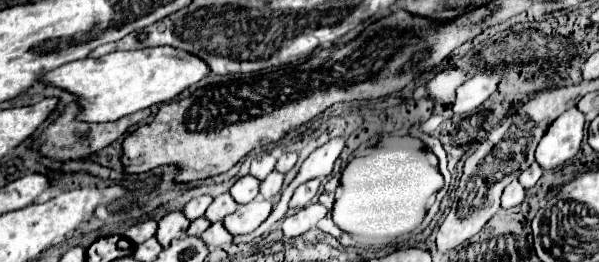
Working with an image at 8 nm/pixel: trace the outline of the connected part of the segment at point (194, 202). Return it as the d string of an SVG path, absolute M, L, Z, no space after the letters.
M212 196L192 198L192 200L182 208L182 212L184 212L184 216L186 216L188 220L196 220L196 218L200 218L200 216L206 212L206 208L210 206L210 202L212 202Z

